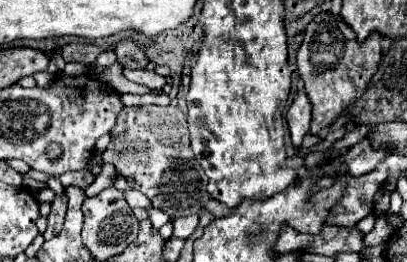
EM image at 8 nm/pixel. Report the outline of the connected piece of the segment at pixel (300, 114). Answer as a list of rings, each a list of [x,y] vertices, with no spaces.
[[[303,90],[297,92],[297,96],[295,96],[293,104],[289,106],[285,118],[289,124],[293,146],[299,146],[303,136],[309,132],[309,124],[311,124],[311,102]]]

